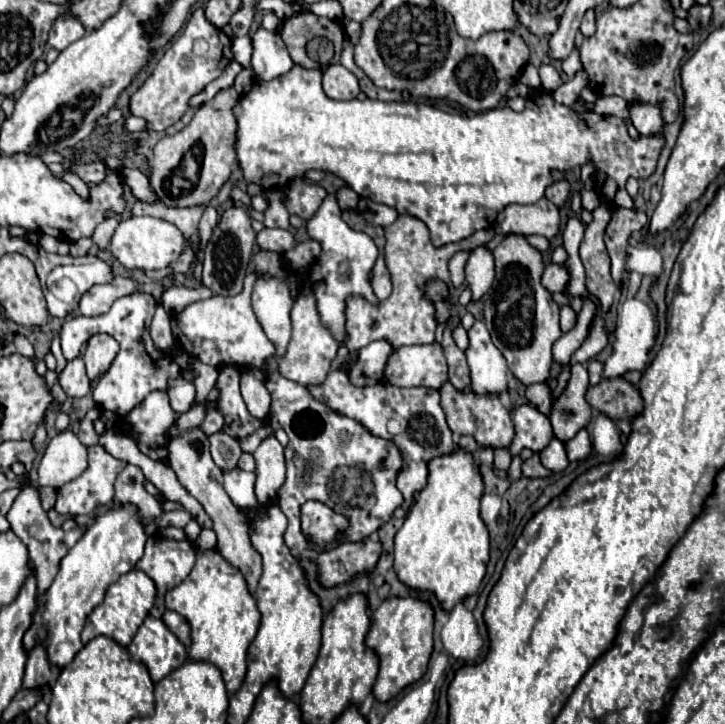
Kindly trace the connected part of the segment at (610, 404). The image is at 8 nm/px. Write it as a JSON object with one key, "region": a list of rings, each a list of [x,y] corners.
{"region":[[[604,378],[600,384],[590,386],[586,402],[612,420],[628,420],[638,416],[644,408],[638,388],[624,378]]]}

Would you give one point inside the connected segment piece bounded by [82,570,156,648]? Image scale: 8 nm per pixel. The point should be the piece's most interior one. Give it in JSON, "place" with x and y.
{"place":[127,602]}

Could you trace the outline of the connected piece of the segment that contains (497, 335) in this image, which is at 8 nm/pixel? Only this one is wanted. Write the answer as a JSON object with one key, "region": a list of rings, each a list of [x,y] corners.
{"region":[[[518,234],[506,236],[492,254],[496,260],[496,280],[484,302],[484,324],[492,342],[506,358],[508,368],[524,386],[546,382],[552,366],[552,344],[562,336],[562,332],[558,322],[560,306],[540,284],[544,270],[542,256],[524,236]]]}

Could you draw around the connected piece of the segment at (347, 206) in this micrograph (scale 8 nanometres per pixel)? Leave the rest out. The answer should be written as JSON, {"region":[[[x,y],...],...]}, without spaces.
{"region":[[[342,186],[336,192],[336,198],[338,198],[338,206],[342,210],[354,210],[356,204],[358,204],[358,194],[352,188],[348,188],[348,186]]]}

